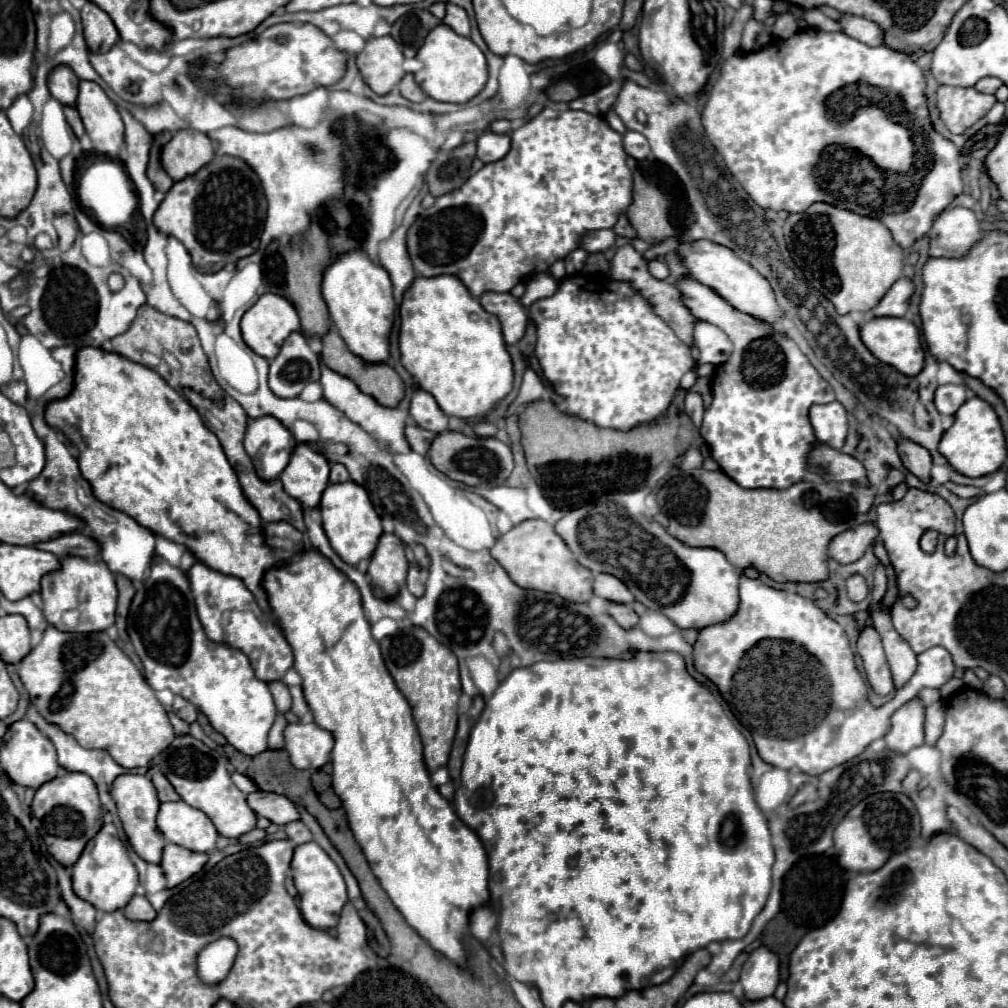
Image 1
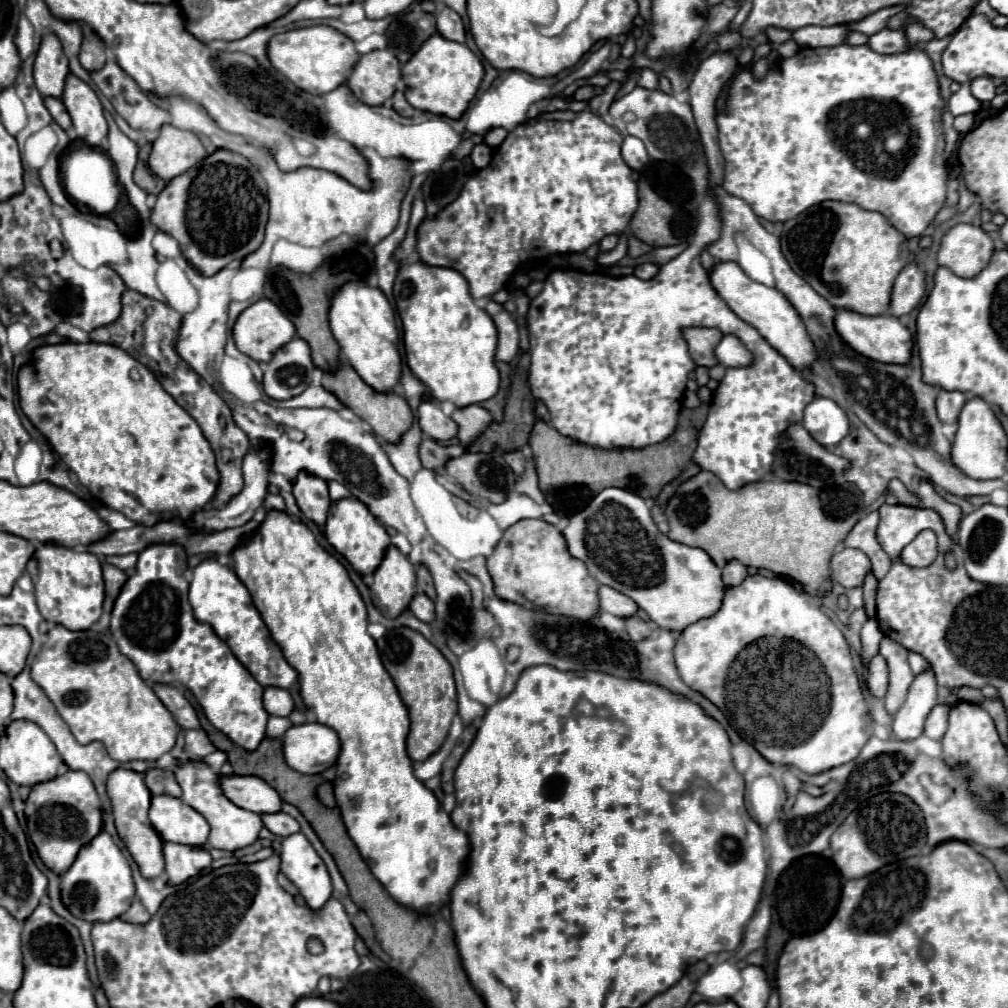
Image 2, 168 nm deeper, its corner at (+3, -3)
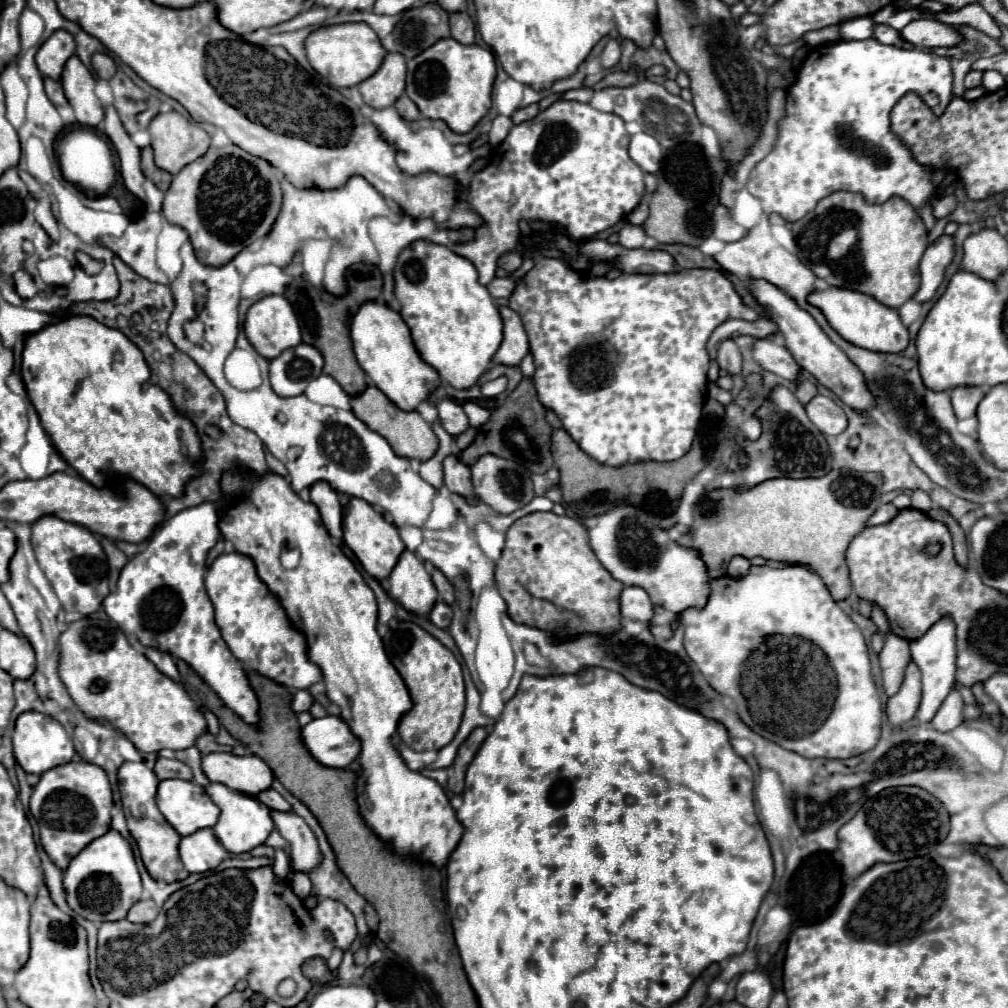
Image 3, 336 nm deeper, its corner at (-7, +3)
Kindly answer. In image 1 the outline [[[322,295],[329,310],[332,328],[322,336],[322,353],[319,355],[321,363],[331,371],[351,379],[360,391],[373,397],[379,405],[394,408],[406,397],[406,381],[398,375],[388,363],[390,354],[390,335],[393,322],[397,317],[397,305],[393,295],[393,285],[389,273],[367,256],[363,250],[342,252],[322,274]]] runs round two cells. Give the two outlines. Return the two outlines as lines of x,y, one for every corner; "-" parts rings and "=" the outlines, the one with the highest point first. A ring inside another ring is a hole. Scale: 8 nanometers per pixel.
363,250
342,252
322,274
322,295
332,328
339,333
349,351
367,363
387,364
397,305
385,268
374,264
=
330,328
330,331
326,332
325,336
322,336
322,341
323,351
319,355
321,363
329,367
331,371
351,379
359,387
360,391
373,397
379,405
394,408
406,397
406,381
402,376
398,375
392,366
389,364
367,363
357,355
353,355
353,352
349,351
346,343
334,328

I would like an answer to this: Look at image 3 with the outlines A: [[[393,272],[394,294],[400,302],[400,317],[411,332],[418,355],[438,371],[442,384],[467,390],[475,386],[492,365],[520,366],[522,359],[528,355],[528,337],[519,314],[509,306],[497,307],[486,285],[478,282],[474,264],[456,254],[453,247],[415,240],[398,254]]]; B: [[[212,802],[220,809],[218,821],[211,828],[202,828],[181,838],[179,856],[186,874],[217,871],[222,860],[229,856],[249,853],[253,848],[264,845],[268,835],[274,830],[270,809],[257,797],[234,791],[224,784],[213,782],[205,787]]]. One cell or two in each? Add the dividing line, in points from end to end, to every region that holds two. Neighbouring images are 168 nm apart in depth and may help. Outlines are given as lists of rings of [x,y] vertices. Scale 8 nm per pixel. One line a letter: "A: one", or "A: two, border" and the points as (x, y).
A: two, border (499, 307), (502, 337), (491, 356), (493, 364)
B: two, border (213, 827), (216, 838), (230, 855)

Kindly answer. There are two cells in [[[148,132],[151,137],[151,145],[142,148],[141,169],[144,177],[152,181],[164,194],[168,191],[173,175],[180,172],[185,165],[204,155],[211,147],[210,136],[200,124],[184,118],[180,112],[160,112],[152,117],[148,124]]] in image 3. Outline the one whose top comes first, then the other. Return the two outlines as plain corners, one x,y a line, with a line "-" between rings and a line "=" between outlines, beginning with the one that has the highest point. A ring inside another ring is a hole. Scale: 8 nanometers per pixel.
160,112
152,117
148,124
148,132
151,137
151,147
153,149
153,158
157,168
169,172
172,175
180,172
185,165
191,164
193,160
204,155
211,147
210,136
200,124
184,118
180,112
=
151,145
142,148
141,156
141,169
144,177
147,180
152,181
152,183
164,194
165,191
168,191
168,187
171,185
173,175
157,168
156,163
154,162

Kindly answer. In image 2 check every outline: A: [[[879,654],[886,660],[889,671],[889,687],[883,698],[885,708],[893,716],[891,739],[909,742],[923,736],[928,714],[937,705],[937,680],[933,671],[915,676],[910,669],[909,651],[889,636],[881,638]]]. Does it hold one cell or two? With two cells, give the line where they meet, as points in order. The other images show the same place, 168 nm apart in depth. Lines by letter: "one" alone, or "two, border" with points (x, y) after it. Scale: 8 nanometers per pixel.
A: two, border (915, 676), (907, 689), (904, 700), (892, 715)

